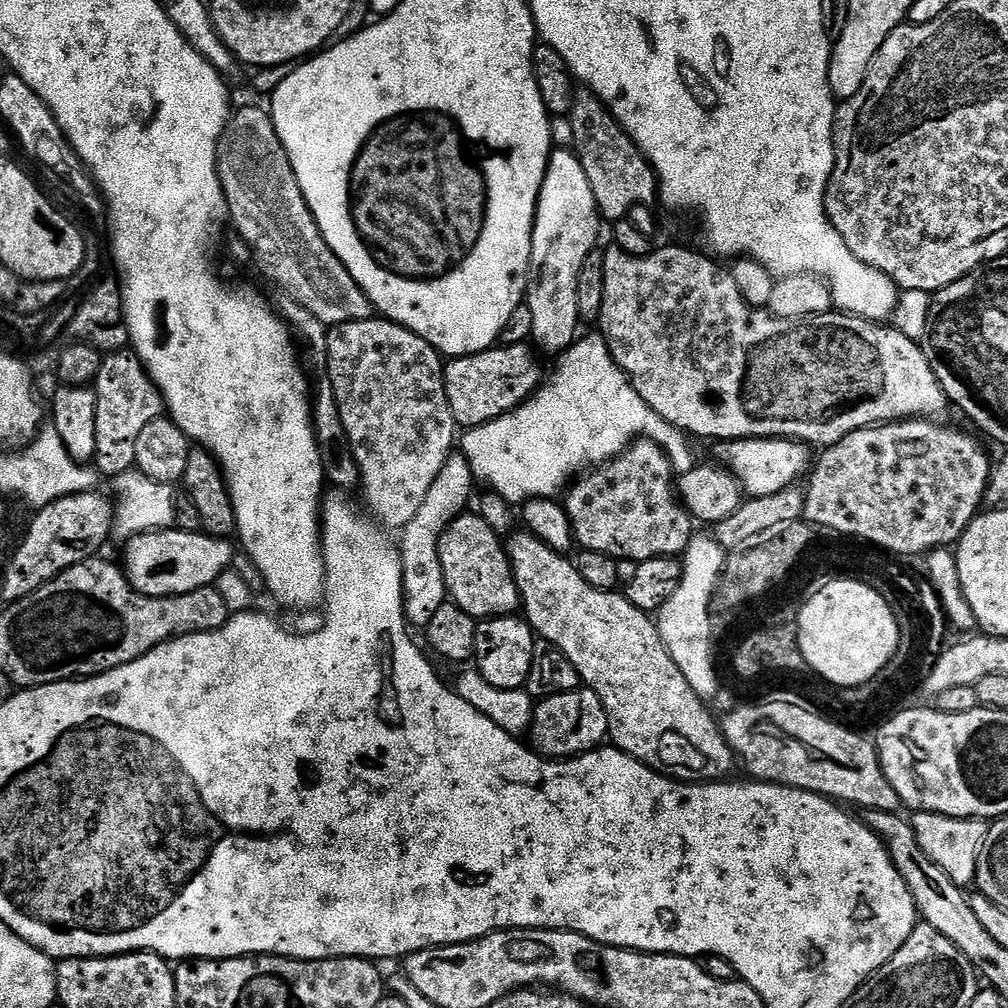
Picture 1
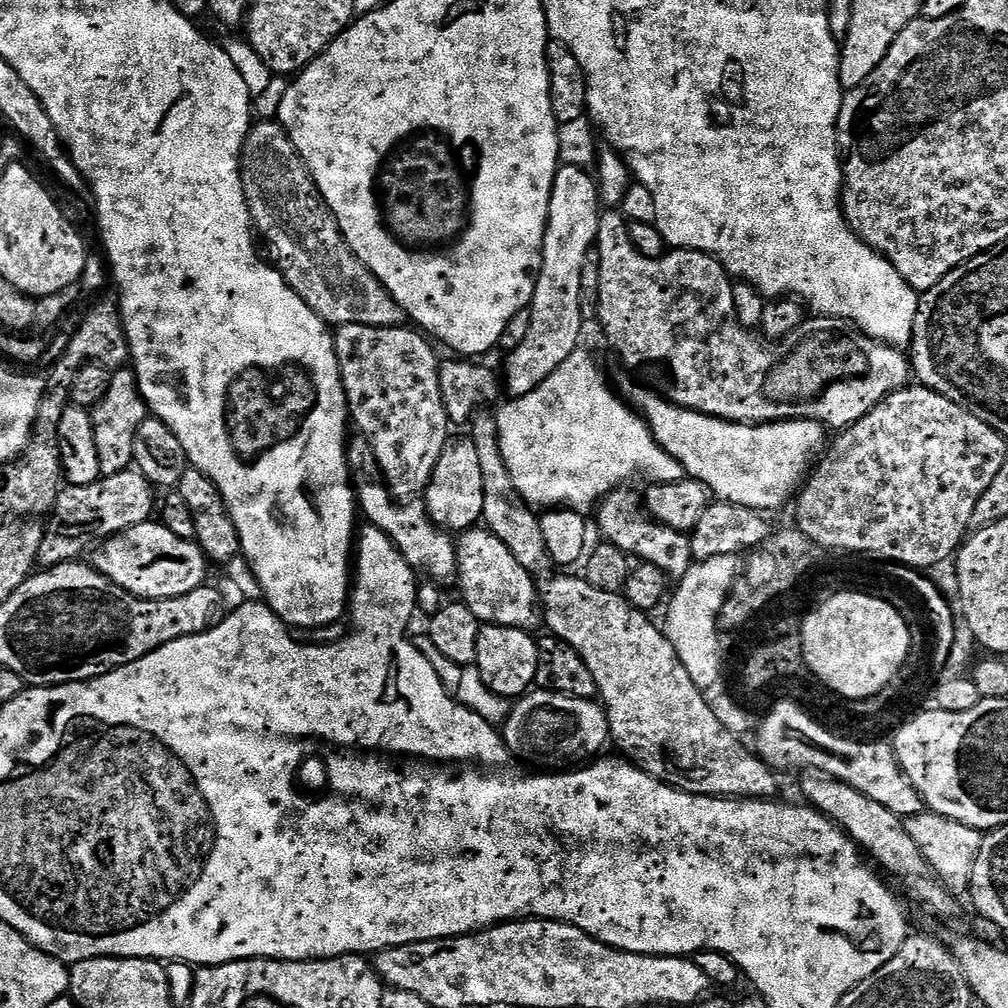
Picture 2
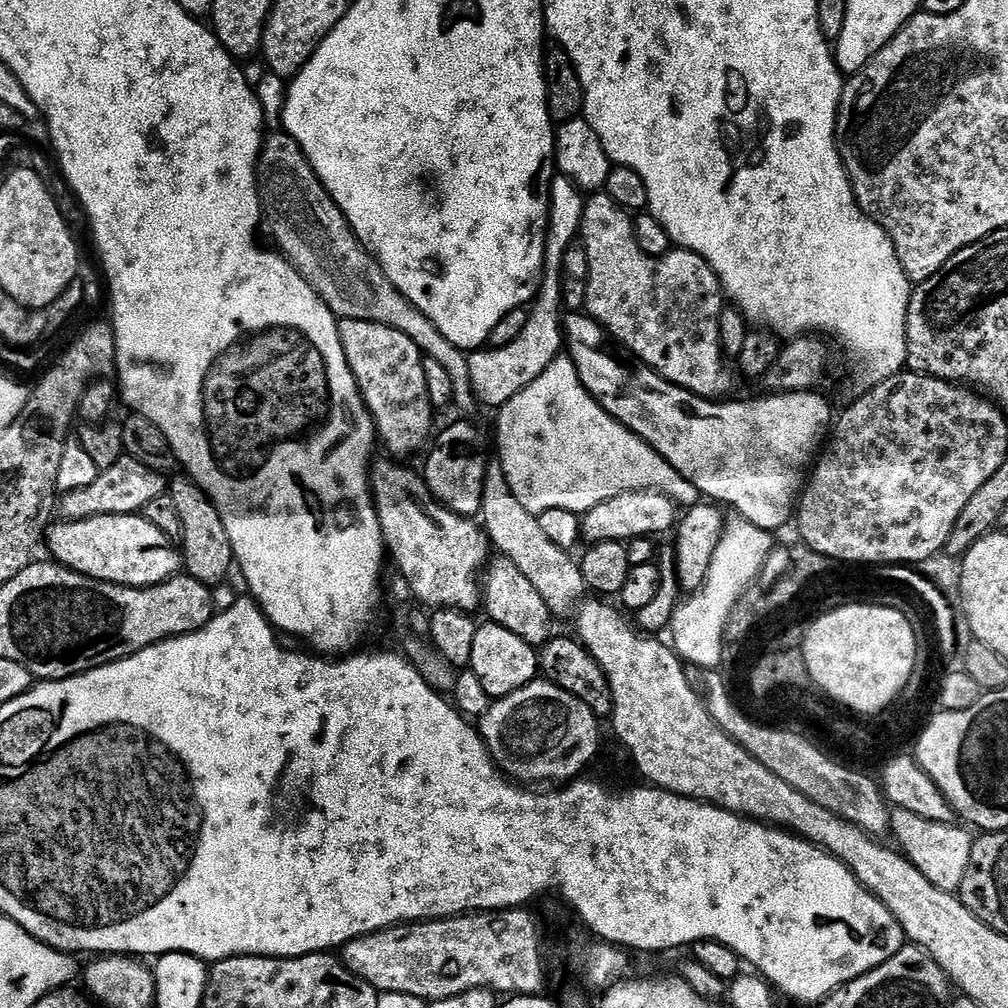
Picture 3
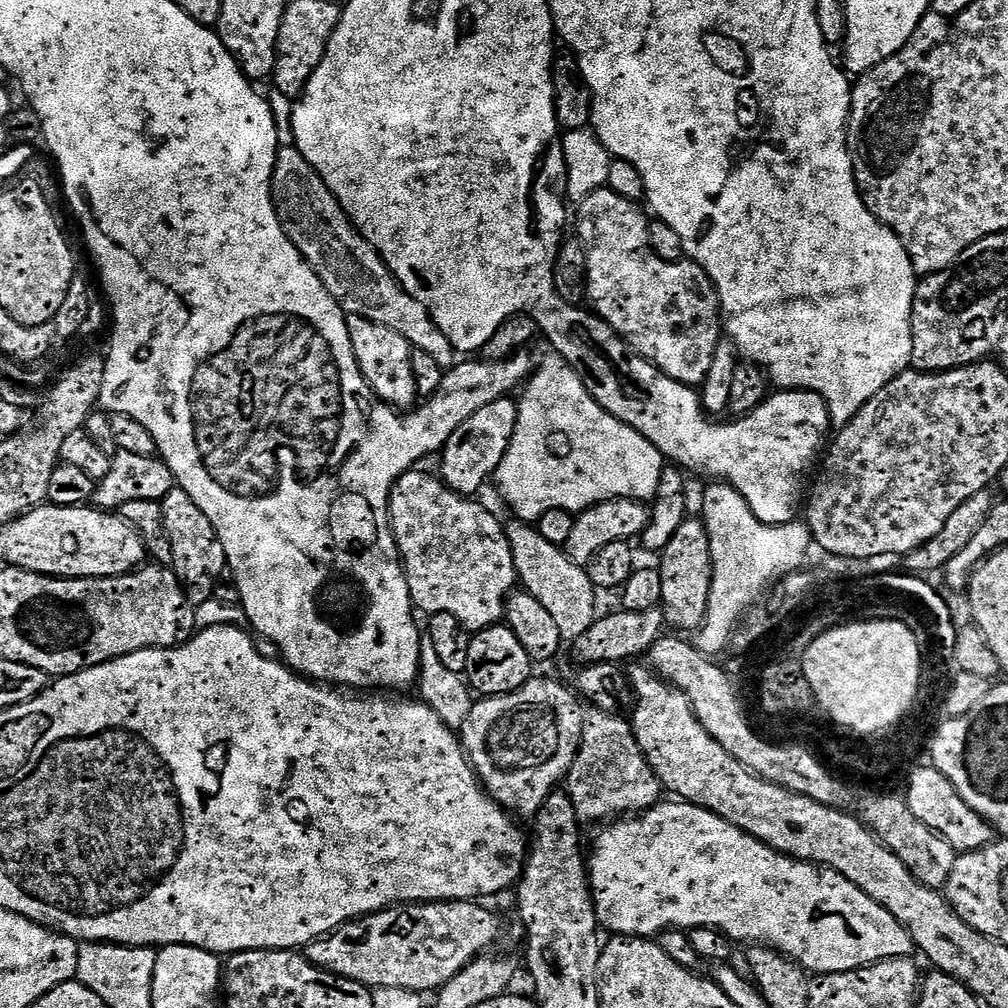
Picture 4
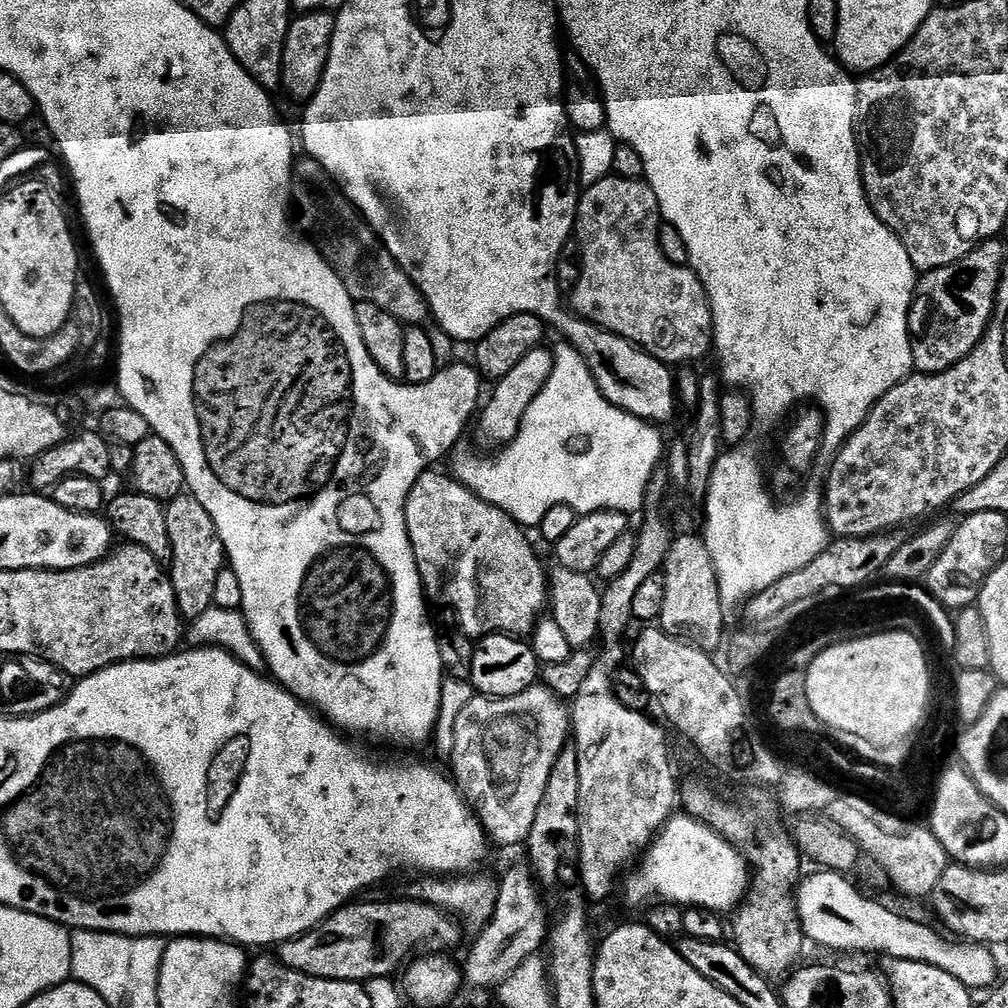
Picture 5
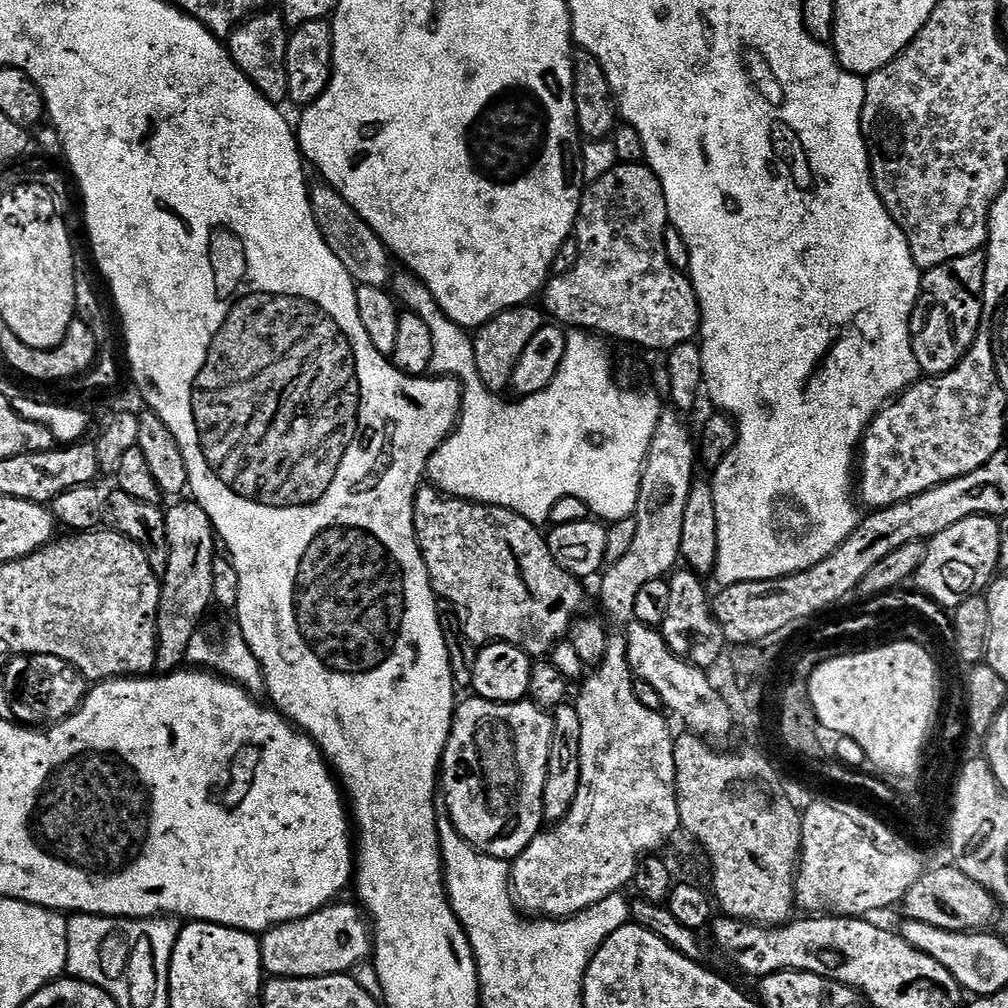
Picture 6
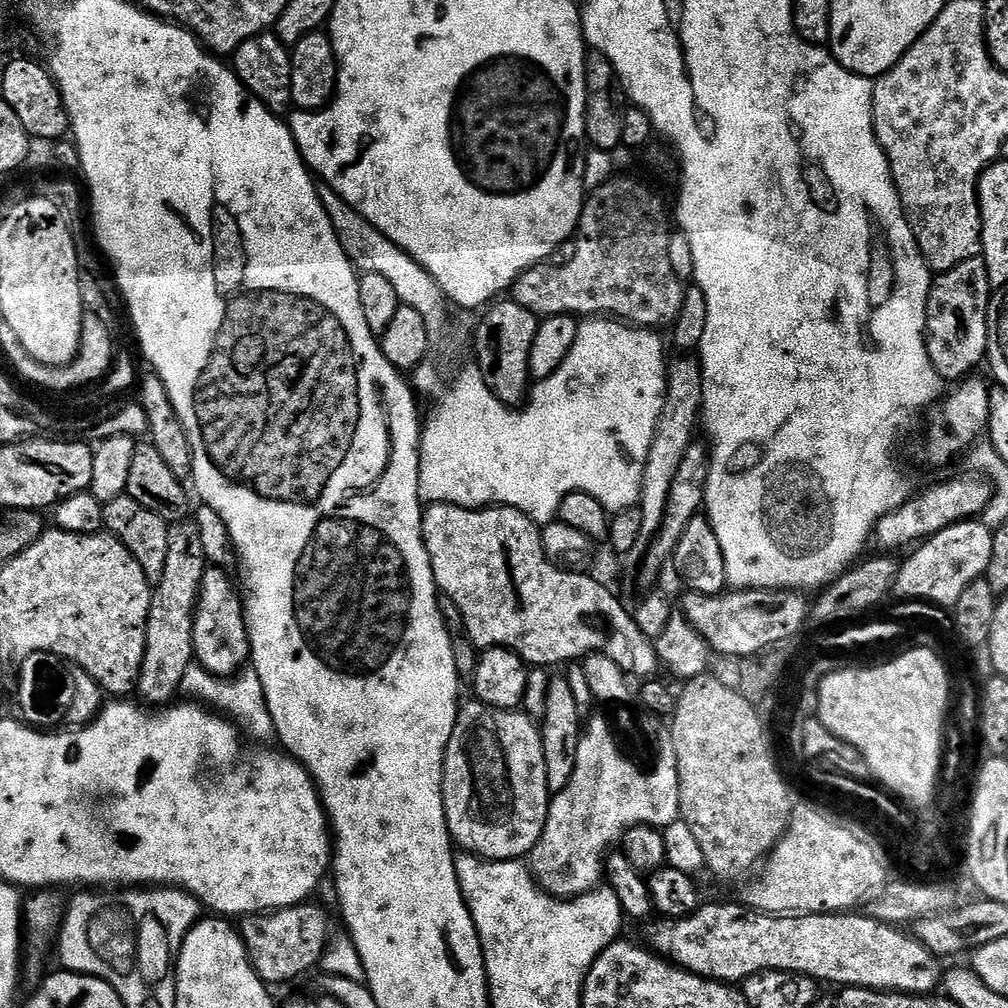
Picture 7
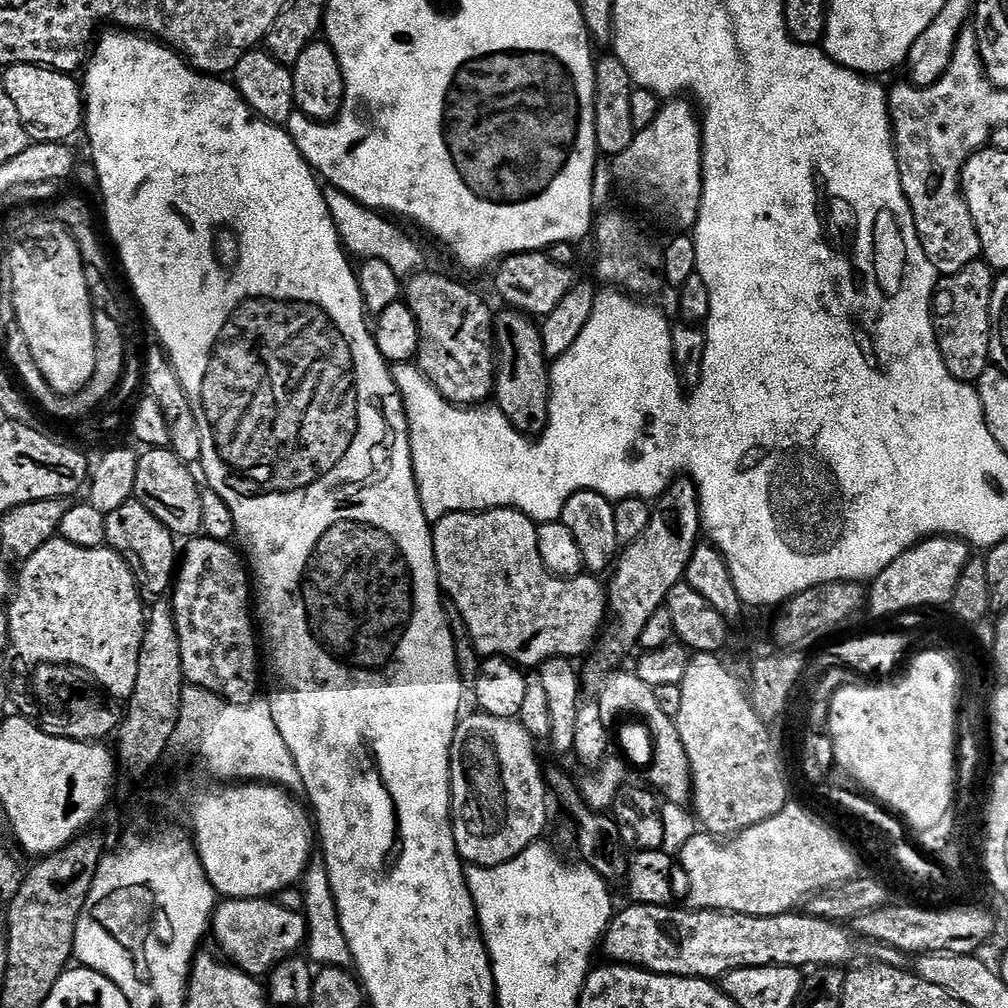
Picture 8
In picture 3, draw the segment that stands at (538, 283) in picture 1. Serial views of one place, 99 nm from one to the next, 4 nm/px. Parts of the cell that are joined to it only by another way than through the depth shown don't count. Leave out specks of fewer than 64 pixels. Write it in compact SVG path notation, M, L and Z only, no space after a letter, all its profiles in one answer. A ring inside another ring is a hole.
M556 178L548 194L548 243L544 250L544 279L540 281L540 291L536 293L534 307L528 312L528 321L516 338L509 345L501 348L485 347L468 356L470 382L481 405L489 404L493 410L499 410L509 404L513 398L550 362L561 355L564 343L562 323L562 305L560 303L560 267L562 258L571 244L577 243L580 223L584 213L585 197L572 181Z

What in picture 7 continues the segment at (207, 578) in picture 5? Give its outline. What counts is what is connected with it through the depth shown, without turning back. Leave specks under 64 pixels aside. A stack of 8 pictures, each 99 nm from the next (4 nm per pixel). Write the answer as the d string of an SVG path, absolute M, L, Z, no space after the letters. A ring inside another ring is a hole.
M194 522L173 524L168 529L170 550L166 550L166 570L162 570L162 582L154 586L150 614L146 622L146 650L142 658L142 670L136 683L135 695L145 700L148 706L168 706L177 699L180 692L180 683L188 667L194 663L192 651L194 650L194 614L196 613L196 600L200 597L200 587L204 572L210 567L206 552L203 550L201 535Z

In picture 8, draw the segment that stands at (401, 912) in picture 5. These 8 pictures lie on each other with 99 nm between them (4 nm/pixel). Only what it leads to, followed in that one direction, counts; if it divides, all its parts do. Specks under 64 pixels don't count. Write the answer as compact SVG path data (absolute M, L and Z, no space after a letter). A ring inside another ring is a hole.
M272 898L259 900L221 899L212 913L211 935L216 935L219 955L227 963L241 968L247 976L267 977L276 965L290 956L295 956L305 947L308 939L308 924L303 911L283 908Z

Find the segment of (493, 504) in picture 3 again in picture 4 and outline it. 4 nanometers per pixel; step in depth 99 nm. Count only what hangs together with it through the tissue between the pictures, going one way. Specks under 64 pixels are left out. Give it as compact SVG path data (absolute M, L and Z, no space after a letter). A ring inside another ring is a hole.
M512 522L512 525L507 525L506 533L523 591L538 598L538 602L554 618L561 641L571 642L582 638L582 634L586 634L586 630L590 630L590 626L598 618L598 611L596 612L598 590L590 582L587 567L575 564L565 554L561 545L548 542L531 523Z

